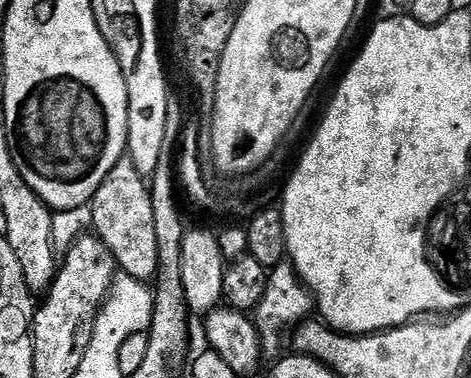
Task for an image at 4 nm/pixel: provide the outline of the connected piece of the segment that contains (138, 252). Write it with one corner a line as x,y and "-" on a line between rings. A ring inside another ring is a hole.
125,156
108,172
100,189
89,203
93,222
91,227
113,254
115,265
128,277
148,282
158,273
159,242
153,225
152,200
149,185
135,170
130,157

